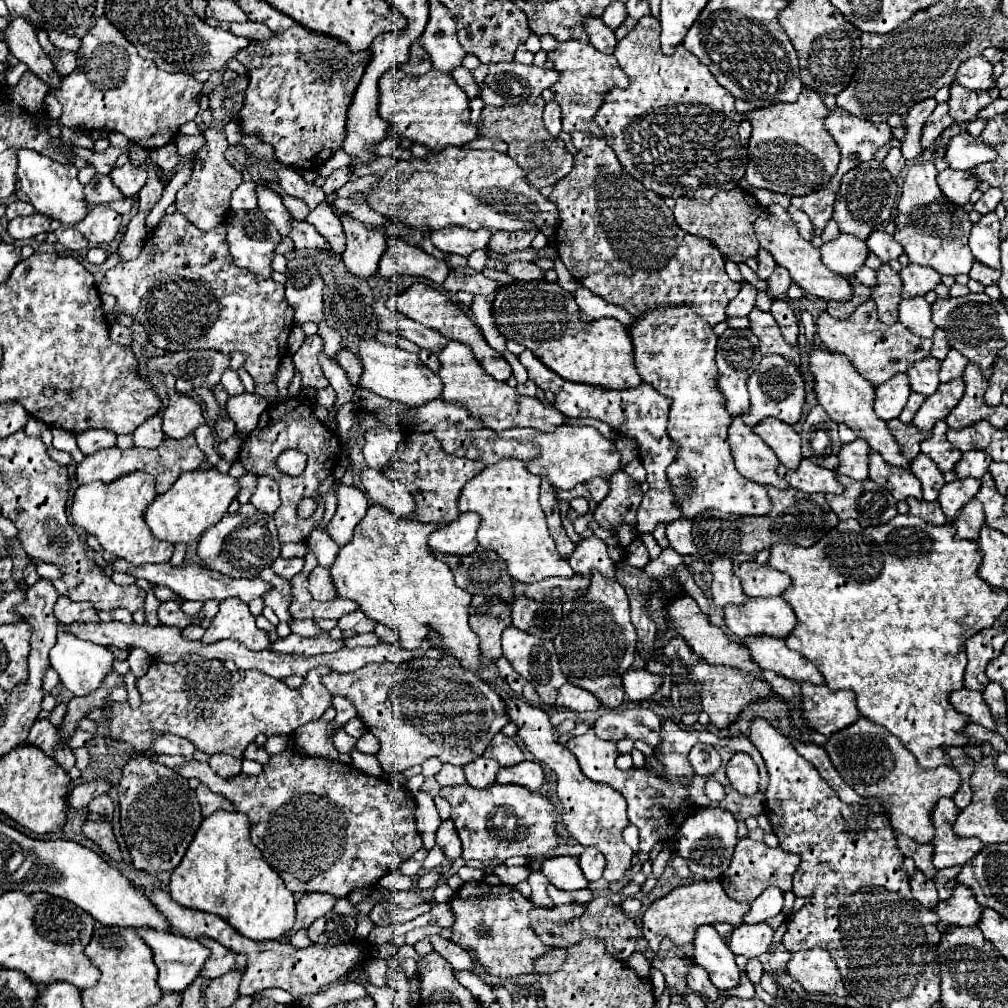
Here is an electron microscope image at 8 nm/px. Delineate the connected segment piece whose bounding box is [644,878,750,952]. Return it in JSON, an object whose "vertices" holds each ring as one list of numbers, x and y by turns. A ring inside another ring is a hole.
{"vertices":[[720,878,700,880,700,882,692,882,688,886,680,886,680,888,672,890,670,894,666,894,664,898,652,902,644,914,644,936,646,936,646,942,652,952,658,950,658,946,664,938,670,938,676,946,682,946,682,944,692,942,698,926,716,924,716,922,728,922,732,926,740,926,744,922,742,918,748,910,750,910,750,904,740,904,740,902,728,898,728,894,724,892,724,888,720,884]]}

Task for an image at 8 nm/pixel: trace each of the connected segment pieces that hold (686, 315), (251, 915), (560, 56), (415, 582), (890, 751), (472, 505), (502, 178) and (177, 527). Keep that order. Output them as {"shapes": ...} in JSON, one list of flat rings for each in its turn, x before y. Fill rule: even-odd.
{"shapes":[[[676,306,676,308,656,308,648,310,638,318,638,324,630,330,634,342,634,358,636,370,642,380,654,386,660,394,672,398,670,418,668,418,668,434,680,446,678,458,668,466,668,482,672,484,672,494,676,504,682,508,682,516,694,520,704,510,720,510,724,514,734,516,764,516,770,512,772,504,764,486,756,486,742,474,738,474,734,466,734,458,728,446,728,426,732,424,732,416,724,406,724,396,716,386,716,342,718,336,712,332,712,326,702,322,692,308]],[[218,810,210,818,204,818,186,856,182,858,180,866,172,872,170,896,174,902,186,908,220,916,232,928,236,928,236,932,250,940,280,940,294,926,296,898,284,886,282,878,266,864,260,850,250,842,250,822,242,812]],[[568,40,560,42,558,50,548,52,548,60,554,62,556,70,560,72,558,82,550,90,554,92,554,98,562,108,562,130,568,134,588,132,594,136,604,136,600,126,594,122,594,116,602,106,606,92,610,92,612,88,628,88,628,76,618,66,614,54,606,56,600,54,592,44]],[[372,504,364,520,356,526,352,542,342,546,330,568,332,580,340,598,358,602,366,616,394,628,404,650,420,648,422,640,428,640,428,632,436,630,440,644,432,646,456,656,464,670,478,672,482,668,478,636,468,626,472,594,454,584,448,566,434,558,428,548,428,536,440,528,442,524,398,520,386,506]],[[860,718,852,726,832,734,826,742,826,752,840,772,840,776,864,798,880,802,892,816,892,828,898,834,906,834,920,844,928,844,934,838,932,810,940,798,952,798,960,788,960,776,952,766,940,766,936,770,920,768,914,754,886,728]],[[500,460,498,464,486,466,476,478,472,478,462,494,458,508,462,512,470,510,480,514,482,522,478,528,478,542,482,548,492,550,504,558,508,574,524,584,540,582,550,576,572,578,574,570,560,558,554,538,548,534,546,518,538,502,540,478,528,472,526,464,520,460]],[[448,146,428,158,410,156,396,160,378,184,366,194,366,204,394,222,416,230,440,230,456,224,468,230,536,230,542,224,558,224,556,204,544,198,534,186,526,184,516,160,496,150,470,150]],[[216,468,208,470,194,470,194,472,184,472,174,486,166,492,160,494,146,510,146,524,152,530,154,538,170,542,170,544,190,544,196,542,204,530,220,522,220,518,228,512,228,506,238,494,238,482,230,474,222,474]]]}

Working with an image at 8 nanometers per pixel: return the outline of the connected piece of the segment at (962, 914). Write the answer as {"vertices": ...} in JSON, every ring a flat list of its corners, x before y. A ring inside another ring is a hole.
{"vertices":[[960,884,954,890,954,896,946,902,940,902,934,908,934,912,940,914,938,930,946,932,946,928,950,928,950,926,976,926,980,922,982,908,974,900,972,890,968,890,966,886]]}

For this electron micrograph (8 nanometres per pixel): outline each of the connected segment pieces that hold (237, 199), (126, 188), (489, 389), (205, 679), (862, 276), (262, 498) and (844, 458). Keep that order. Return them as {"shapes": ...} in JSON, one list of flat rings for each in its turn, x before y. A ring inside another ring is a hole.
{"shapes":[[[242,182,232,192,232,210,254,210,258,206,254,182]],[[132,162,118,166,110,172,110,178,114,180,114,184,120,188,120,192,124,196,136,196,142,186,146,184,146,170,134,166]],[[450,340,446,348,438,354,438,360,442,364,438,376,444,382,444,392,442,400,446,402,462,402,474,416,480,416,486,428,492,430,508,430,508,428,520,428,528,426,540,432,552,432,556,426,566,424,566,418,554,408,554,406,544,406,538,398,532,396,520,396,516,388,508,386,506,382,498,382,486,374,486,370,476,362,472,350,462,344]],[[188,654,174,664,154,660,148,672,136,682,142,704,134,710,128,702,120,702,120,708,114,708,112,702,106,728,110,738,122,738,142,752,150,750,156,736,176,734,190,740,208,756,224,752,242,758,244,750,258,734,290,736,296,728,318,720,324,714,332,704,332,694,320,682,326,672,326,666,310,670,304,684,292,690,282,680,264,672,228,672,224,662,200,658,196,654]],[[862,266,862,268,858,270,856,278,858,278,858,280,864,284,864,286,868,286,868,288,876,286,876,272,874,272,874,270,870,270,868,266]],[[260,476,258,478,258,488,252,494,252,504,264,512,264,514,274,514,280,508,280,496,278,496,278,486,272,478]],[[854,440,850,444,844,444,840,450,840,468,838,474,846,474,854,480,868,480,868,454,870,446,864,440]]]}

